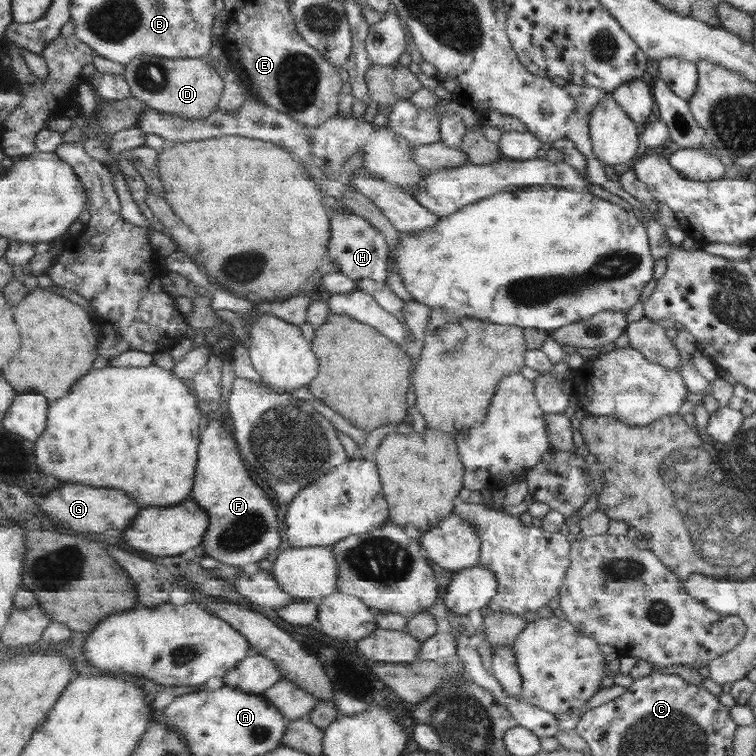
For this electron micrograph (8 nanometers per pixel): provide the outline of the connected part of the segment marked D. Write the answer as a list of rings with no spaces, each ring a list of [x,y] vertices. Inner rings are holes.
[[[142,55],[128,62],[124,78],[131,87],[132,96],[139,98],[151,109],[182,117],[202,120],[213,115],[220,107],[225,92],[224,76],[204,58],[162,58]]]

